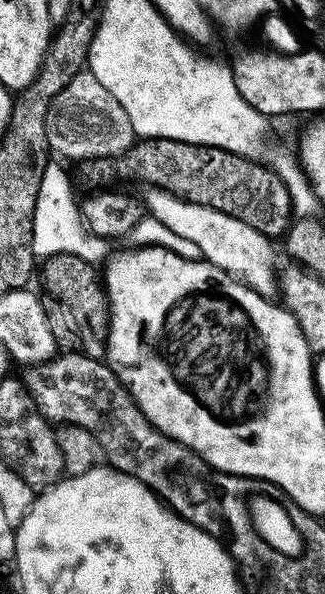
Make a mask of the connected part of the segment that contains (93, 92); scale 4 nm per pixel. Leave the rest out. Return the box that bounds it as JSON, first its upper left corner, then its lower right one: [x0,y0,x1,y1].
[47,71,135,163]

